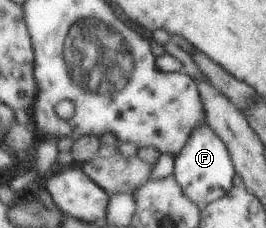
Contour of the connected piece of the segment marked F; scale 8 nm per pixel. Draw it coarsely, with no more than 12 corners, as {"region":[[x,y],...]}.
{"region":[[207,124],[173,157],[198,208],[232,186],[224,141]]}

